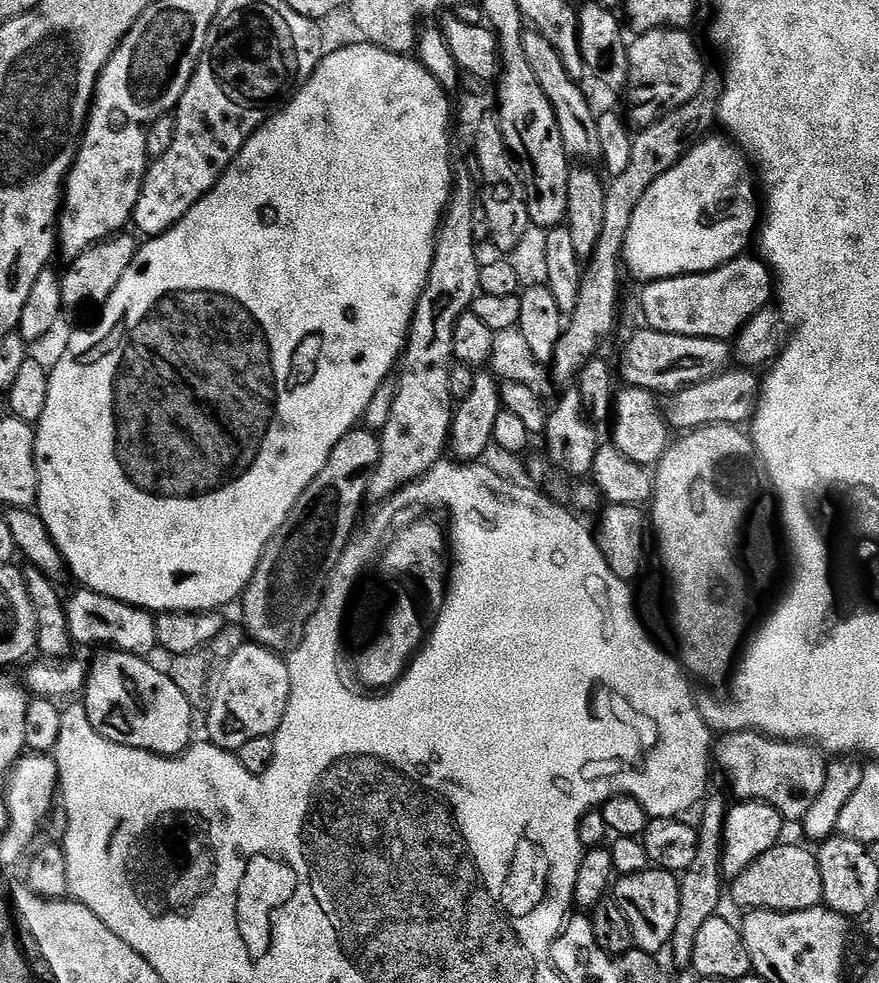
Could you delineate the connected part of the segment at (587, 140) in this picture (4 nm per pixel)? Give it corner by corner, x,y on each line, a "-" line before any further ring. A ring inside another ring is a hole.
528,30
522,38
522,51
526,54
526,62
530,62
535,76
538,77
538,86
542,86
542,94
546,94
546,98
550,98
550,106
554,106
554,118
558,118
558,130
562,130
562,146
569,157
576,162
599,161
597,113
592,112
592,104
588,101
587,94
580,89
581,85
566,72
558,50
541,32

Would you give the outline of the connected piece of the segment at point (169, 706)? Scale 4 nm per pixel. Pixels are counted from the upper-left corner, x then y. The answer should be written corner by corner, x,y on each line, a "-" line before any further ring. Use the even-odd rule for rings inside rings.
104,650
88,669
88,683
84,685
82,703
88,711
90,726
118,742
159,756
178,756
193,743
192,715
194,709
186,702
186,694
174,686
167,671
155,668
151,659
129,652

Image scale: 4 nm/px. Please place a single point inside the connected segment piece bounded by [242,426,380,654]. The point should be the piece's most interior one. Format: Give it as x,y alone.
287,585

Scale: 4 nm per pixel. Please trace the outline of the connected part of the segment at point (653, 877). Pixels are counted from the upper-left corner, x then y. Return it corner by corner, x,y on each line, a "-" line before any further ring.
649,866
644,872
620,876
614,884
614,899
622,914
626,914
633,945
639,951
657,954
671,945
674,926
678,926
680,881
677,873

